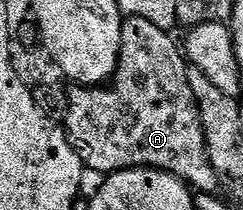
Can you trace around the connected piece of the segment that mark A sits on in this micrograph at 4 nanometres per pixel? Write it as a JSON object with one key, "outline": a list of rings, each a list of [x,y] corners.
{"outline":[[[142,17],[123,20],[120,60],[116,74],[107,85],[99,87],[73,86],[67,92],[68,105],[63,112],[62,126],[68,133],[72,147],[82,157],[85,167],[105,173],[125,171],[135,167],[153,167],[170,173],[188,184],[196,193],[216,193],[221,190],[222,180],[216,174],[206,149],[206,137],[200,120],[200,110],[190,89],[189,64],[181,48],[169,32],[158,29]]]}

